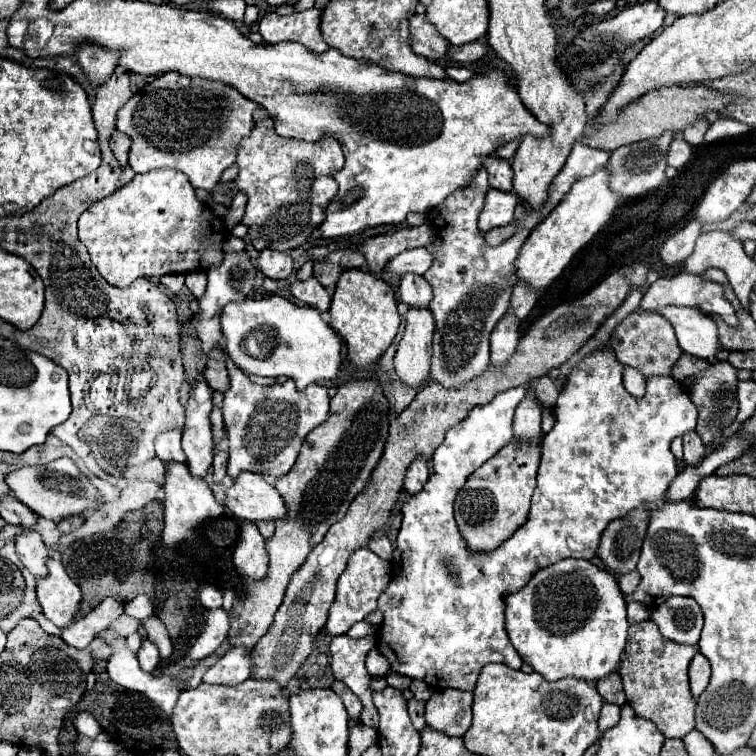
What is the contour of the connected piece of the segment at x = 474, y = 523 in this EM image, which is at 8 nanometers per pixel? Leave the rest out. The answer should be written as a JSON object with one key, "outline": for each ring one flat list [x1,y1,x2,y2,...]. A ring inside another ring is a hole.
{"outline":[[542,436,538,438,538,442,526,442,522,438,512,438,486,464,482,464,478,470,474,470,472,476,466,480,464,488,456,496,454,514,456,514,458,528,464,536,464,540,468,542,470,550,490,552,496,546,500,546,510,534,514,534,514,530,518,530,518,526,522,526,526,522,528,510,530,510,530,498,532,498,534,488,536,488,536,472,538,472,538,464,540,464,540,446,542,446]]}

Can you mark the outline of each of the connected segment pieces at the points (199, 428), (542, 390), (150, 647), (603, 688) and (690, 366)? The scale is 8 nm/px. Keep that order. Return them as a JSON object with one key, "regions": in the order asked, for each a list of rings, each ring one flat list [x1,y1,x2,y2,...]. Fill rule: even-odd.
{"regions":[[[198,376,190,390,190,400,186,406,186,430,182,434,182,450,188,456,188,468,192,476,204,478,214,458,214,442,210,430,210,410,212,410,212,388,206,384,204,376]],[[542,376,532,382,532,392,546,408,552,408,554,402,558,400,558,394,564,390,564,384,566,380,554,380,554,378]],[[148,638,142,640,142,646,138,650,138,660,142,670,146,672,156,672,160,666,160,656,158,656,158,648,154,642,150,642]],[[620,666,614,674,610,674,610,678,602,678,602,682,596,682,596,688,606,702,612,702,618,706,626,704,626,696,622,690,622,678,620,678]],[[682,354,682,358,674,364,674,370,672,370,672,378,682,382,684,378,688,376,694,376,698,370,696,370,696,358,692,358,690,354]]]}

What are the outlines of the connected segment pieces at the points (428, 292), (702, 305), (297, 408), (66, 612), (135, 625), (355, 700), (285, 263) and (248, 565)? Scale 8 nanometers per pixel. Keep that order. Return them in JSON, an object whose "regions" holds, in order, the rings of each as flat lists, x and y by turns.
{"regions":[[[406,274,406,276,400,280,398,300,404,302,408,308,428,308,430,298,432,298,432,288,430,288,430,284,424,280,424,276]],[[680,270,674,276,660,276,644,294,640,308,644,310,656,310,662,306,694,306,700,308,706,314,714,314,720,316,726,324,730,324,732,328,738,328,738,318,736,318,736,310,732,308,732,304,726,300,724,296,724,288,718,282,706,280,702,278,702,274,690,274,688,270]],[[226,358,226,368,230,374,230,388,224,394,222,414,226,422,226,436,230,440,230,478,236,478,240,472,258,472,276,478,284,476,294,466,308,432,328,418,328,388,310,384,306,390,298,392,290,380,284,380,284,384,276,382,274,386,260,386,252,384,250,378,240,368,236,368,230,358]],[[50,558,48,570,48,578,38,580,38,602,48,620,60,628,68,628,80,610,80,588,70,580,60,560]],[[122,614,118,620,112,622,112,630,114,630,114,632,118,630,120,636,130,636,130,634,136,632,138,628,140,628,140,622,134,620,134,618,130,618,130,616,126,616,126,614]],[[336,680,336,682,332,684,332,688,334,688,334,692,342,698,348,716,354,718,354,720,358,720,360,714,362,714,362,702,360,702,360,698,358,698,344,682,338,682,338,680]],[[266,248,260,252,256,260,256,268,272,280,284,280,292,274,292,258,288,252,276,252]],[[240,522,240,542,234,548,234,566,242,576,252,580,262,580,268,574,266,540,252,522]]]}

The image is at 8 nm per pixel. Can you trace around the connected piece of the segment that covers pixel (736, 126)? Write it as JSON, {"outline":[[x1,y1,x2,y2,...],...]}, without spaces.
{"outline":[[718,116,714,118,714,122,710,124,706,136,704,136,704,142,710,144,710,142,716,142,716,140,724,140,724,138,734,138,734,136,740,136,740,134,746,134,750,128,734,118,726,118,726,116]]}

